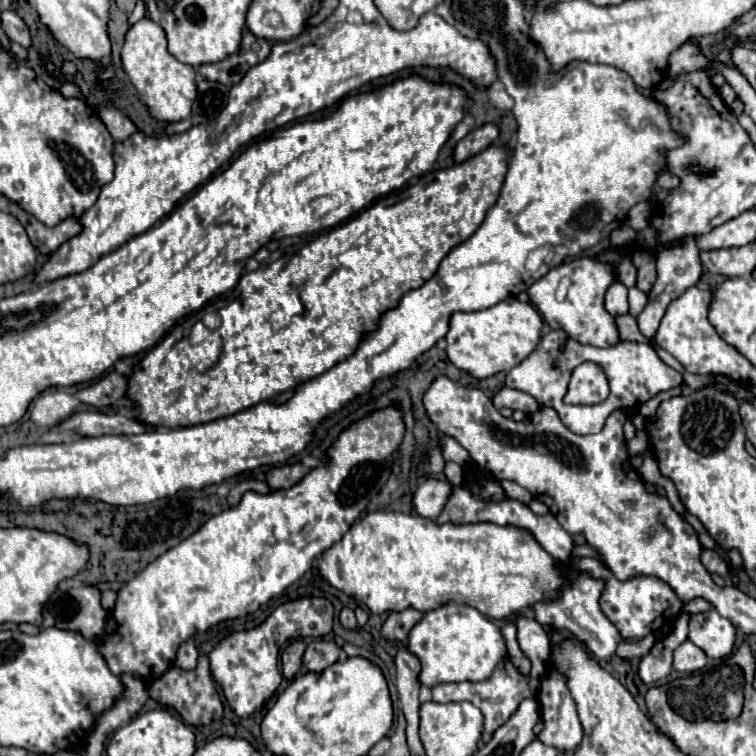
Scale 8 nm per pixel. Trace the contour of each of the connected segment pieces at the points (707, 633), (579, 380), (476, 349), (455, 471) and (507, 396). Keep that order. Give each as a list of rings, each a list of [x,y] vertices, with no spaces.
[[[716,610],[690,616],[688,638],[704,650],[708,658],[723,659],[735,646],[736,628],[728,618],[720,616]]]
[[[592,362],[580,364],[570,378],[570,390],[566,392],[564,402],[594,404],[606,398],[608,398],[608,380],[604,376],[604,370]]]
[[[506,298],[480,312],[454,312],[446,334],[446,354],[456,368],[468,372],[476,380],[484,380],[498,372],[510,372],[516,364],[520,364],[536,348],[540,330],[542,318],[532,304]]]
[[[446,462],[444,476],[446,476],[446,480],[448,480],[452,486],[460,486],[460,482],[462,482],[462,466],[456,464],[456,462]]]
[[[502,388],[496,396],[494,396],[494,406],[500,410],[500,408],[512,408],[512,410],[520,410],[524,412],[526,416],[532,416],[532,412],[538,412],[540,406],[538,402],[520,392],[520,390],[512,390],[512,388]]]

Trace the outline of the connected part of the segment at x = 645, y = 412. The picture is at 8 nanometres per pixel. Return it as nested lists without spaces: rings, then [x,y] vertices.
[[[683,385],[673,388],[666,392],[661,392],[658,395],[656,395],[654,398],[651,398],[650,400],[648,400],[648,402],[641,404],[639,408],[640,414],[645,418],[650,418],[654,416],[661,402],[663,402],[664,400],[670,399],[671,397],[680,395],[682,393],[682,388],[683,388]]]

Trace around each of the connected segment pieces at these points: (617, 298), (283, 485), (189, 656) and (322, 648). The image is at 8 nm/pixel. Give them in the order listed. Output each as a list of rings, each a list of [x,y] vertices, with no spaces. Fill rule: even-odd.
[[[614,282],[606,292],[606,310],[612,316],[628,314],[628,288],[620,282]]]
[[[284,464],[284,466],[272,468],[266,474],[266,482],[272,490],[286,490],[298,484],[306,474],[308,474],[308,468],[304,468],[302,464]]]
[[[188,640],[188,642],[184,642],[184,644],[178,648],[176,666],[180,666],[182,670],[192,670],[192,668],[196,668],[196,664],[198,664],[198,656],[200,656],[200,654],[198,654],[194,642]]]
[[[312,640],[304,652],[304,666],[310,672],[322,672],[330,664],[338,660],[338,648],[334,642],[324,640]]]

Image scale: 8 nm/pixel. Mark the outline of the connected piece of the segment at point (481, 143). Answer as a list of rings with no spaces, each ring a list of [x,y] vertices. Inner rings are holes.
[[[484,124],[484,126],[480,126],[480,128],[468,132],[468,134],[456,144],[456,148],[454,148],[454,152],[456,152],[454,160],[456,160],[456,162],[464,162],[464,160],[480,154],[484,148],[488,148],[488,146],[492,146],[492,144],[496,142],[498,134],[500,134],[500,130],[498,130],[494,124]]]

